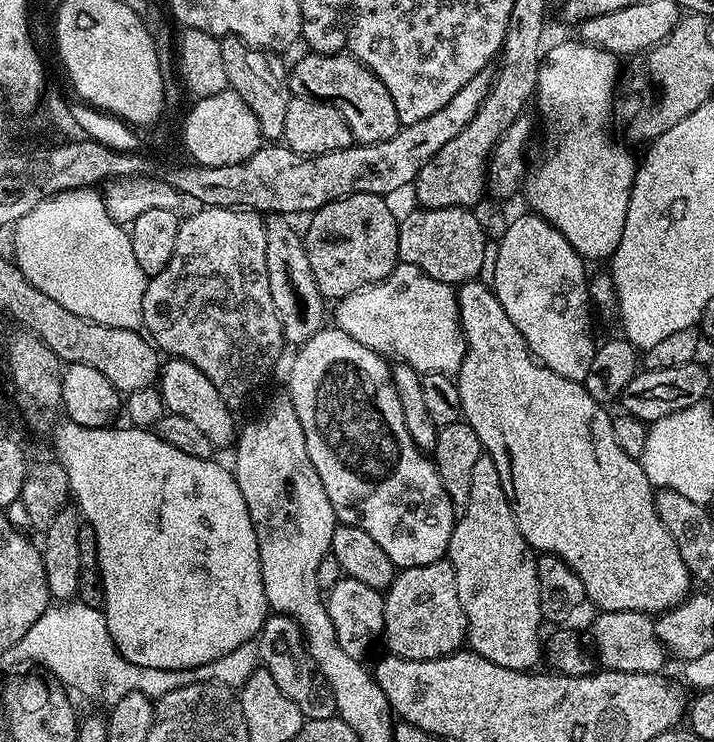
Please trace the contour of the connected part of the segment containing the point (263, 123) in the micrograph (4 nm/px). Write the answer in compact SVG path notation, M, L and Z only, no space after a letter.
M225 36L220 40L222 46L222 66L226 66L228 87L236 92L254 110L254 118L258 118L260 135L265 141L276 142L283 137L286 130L286 106L288 105L289 90L286 79L286 68L279 64L279 59L269 53L251 48L236 36Z

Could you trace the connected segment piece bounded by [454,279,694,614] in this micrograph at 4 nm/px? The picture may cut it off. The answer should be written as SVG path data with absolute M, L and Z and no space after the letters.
M479 279L468 280L459 285L456 308L460 312L460 330L464 333L464 361L454 377L458 394L462 398L462 420L471 426L474 434L478 434L481 449L494 462L494 466L498 466L498 478L502 478L502 486L506 490L506 498L510 502L522 538L526 538L526 542L537 553L549 552L562 558L562 562L566 562L566 566L570 566L570 570L574 570L574 574L582 578L585 597L591 603L593 600L600 612L659 614L677 608L690 595L688 587L693 587L694 584L692 575L688 572L686 562L682 562L682 554L678 554L678 546L674 546L674 538L670 538L670 530L666 530L666 526L662 526L658 518L654 486L646 478L644 467L640 465L639 459L626 454L626 450L622 450L622 446L614 442L614 426L609 409L590 398L581 381L562 378L554 374L554 370L541 364L528 348L526 338L522 338L518 326L510 322L510 314L502 310L502 302L498 302L495 292L491 287L480 283Z

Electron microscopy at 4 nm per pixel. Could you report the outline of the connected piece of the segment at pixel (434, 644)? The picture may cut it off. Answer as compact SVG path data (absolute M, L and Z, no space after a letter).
M447 558L430 562L426 566L402 568L396 573L392 584L383 593L384 630L383 643L388 643L387 651L403 660L433 660L448 656L465 643L468 634L466 614L462 614L462 602L458 602L458 586L454 582L454 566Z

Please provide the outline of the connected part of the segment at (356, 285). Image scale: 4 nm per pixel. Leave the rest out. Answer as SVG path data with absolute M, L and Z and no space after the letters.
M350 194L322 206L311 213L308 229L303 229L306 258L310 260L310 270L318 290L329 301L335 302L351 292L366 288L384 280L395 270L398 263L398 216L392 213L389 201L378 194Z

